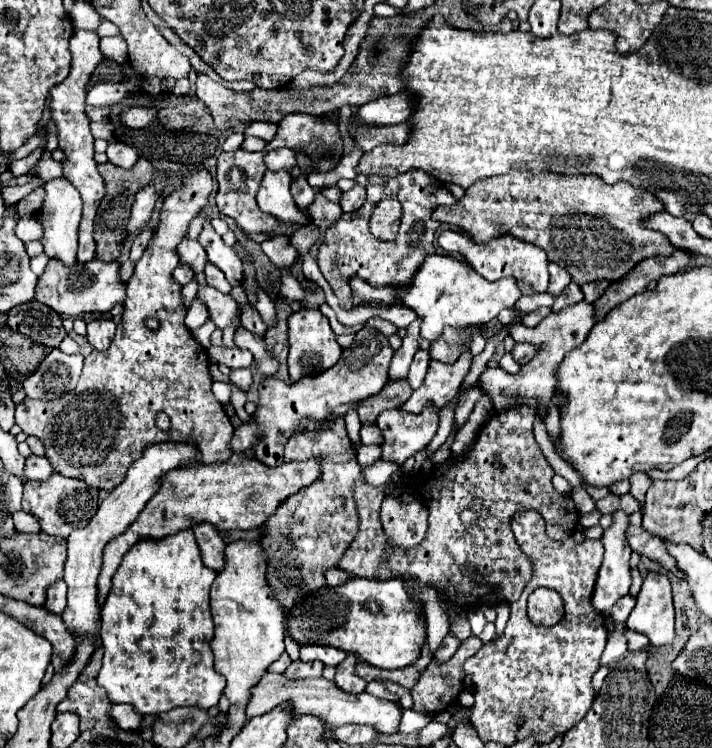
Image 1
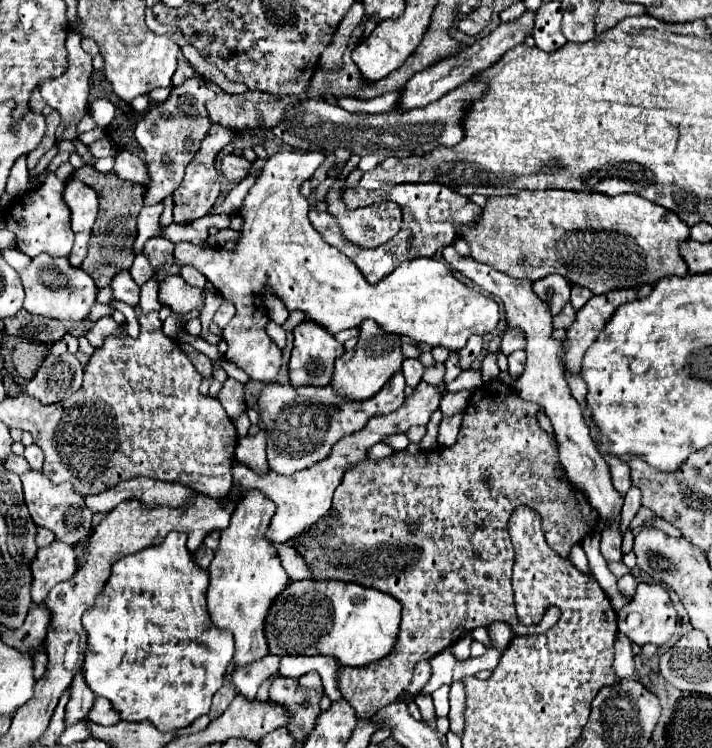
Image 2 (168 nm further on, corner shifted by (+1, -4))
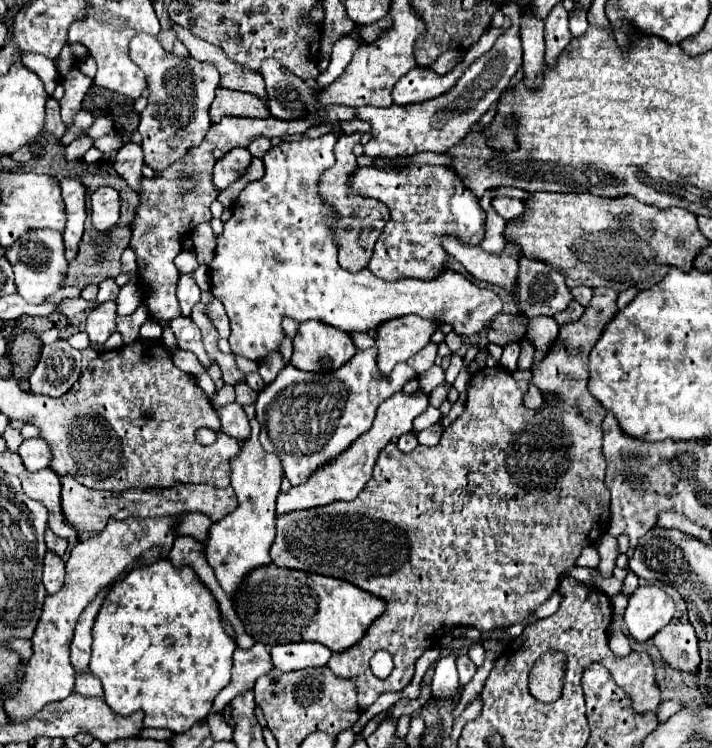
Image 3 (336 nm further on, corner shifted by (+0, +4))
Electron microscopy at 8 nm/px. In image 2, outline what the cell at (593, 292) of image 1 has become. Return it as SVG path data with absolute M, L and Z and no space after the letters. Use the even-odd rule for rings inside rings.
M573 286L571 288L571 304L575 310L581 310L583 304L591 298L593 294L587 290L587 288L579 288L579 286Z

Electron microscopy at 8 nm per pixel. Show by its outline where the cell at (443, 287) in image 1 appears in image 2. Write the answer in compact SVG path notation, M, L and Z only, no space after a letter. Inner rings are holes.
M279 152L271 156L263 164L259 178L249 188L243 200L243 206L239 210L239 216L243 218L243 228L239 230L241 236L233 250L225 250L221 246L203 248L203 246L195 246L189 242L175 244L175 250L173 250L175 264L191 264L199 268L199 272L203 272L203 276L215 286L217 294L221 294L225 300L229 300L235 306L235 316L223 330L223 338L229 346L225 354L227 360L231 360L241 370L245 370L253 380L275 382L279 368L281 368L281 358L277 358L277 344L265 332L265 326L267 326L265 320L269 320L267 310L263 306L265 290L275 294L289 312L301 310L307 320L317 322L329 334L337 334L349 328L359 328L363 320L371 318L385 332L409 336L413 342L425 342L429 346L445 346L449 350L461 350L467 344L469 336L473 334L483 336L483 334L493 332L499 322L497 302L461 284L445 262L435 260L435 258L407 260L387 278L383 278L379 284L369 284L359 272L359 268L345 254L329 246L319 236L319 232L311 226L307 218L309 202L301 196L299 190L301 190L301 184L309 180L313 172L323 164L323 160L325 160L323 152Z

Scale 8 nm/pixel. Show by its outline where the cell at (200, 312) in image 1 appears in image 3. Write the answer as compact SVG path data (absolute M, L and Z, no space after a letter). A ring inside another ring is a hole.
M180 316L180 318L176 318L176 320L170 320L168 326L172 328L172 332L174 332L176 340L178 340L178 346L180 346L182 350L194 352L194 354L198 356L198 360L200 360L204 366L210 366L210 364L214 362L214 358L210 358L210 356L206 354L204 346L202 346L198 326L196 326L190 318Z

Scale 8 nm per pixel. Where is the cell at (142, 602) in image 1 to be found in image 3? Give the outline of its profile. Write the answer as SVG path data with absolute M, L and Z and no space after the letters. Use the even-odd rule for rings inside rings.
M160 560L156 564L144 566L144 568L134 568L130 570L122 580L118 580L116 584L112 584L108 596L102 602L102 608L98 612L98 616L94 618L94 626L92 626L92 658L90 658L90 670L92 674L102 682L104 686L104 700L108 702L108 706L118 712L118 714L132 714L136 710L142 710L146 714L144 718L144 726L146 728L168 728L174 732L186 732L190 730L196 722L202 722L210 708L214 698L218 696L218 692L228 684L230 680L230 672L232 672L232 654L236 650L236 640L226 632L224 628L224 620L222 620L222 612L220 612L220 604L214 598L212 590L198 578L196 570L192 566L174 566L170 560Z

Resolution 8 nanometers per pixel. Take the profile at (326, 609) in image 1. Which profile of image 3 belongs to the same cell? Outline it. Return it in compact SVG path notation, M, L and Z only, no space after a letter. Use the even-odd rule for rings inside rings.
M276 564L252 572L248 584L244 584L244 592L234 600L234 610L256 642L272 646L310 640L328 646L332 652L346 652L356 646L372 622L386 612L386 606L386 600L346 580L280 568Z

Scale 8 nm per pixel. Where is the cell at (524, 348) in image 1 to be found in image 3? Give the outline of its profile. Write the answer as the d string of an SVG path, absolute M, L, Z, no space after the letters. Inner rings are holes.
M518 342L506 344L506 346L504 346L504 354L502 354L502 360L500 360L500 364L502 364L506 370L514 372L514 370L516 370L518 356L520 356L520 344L518 344Z

